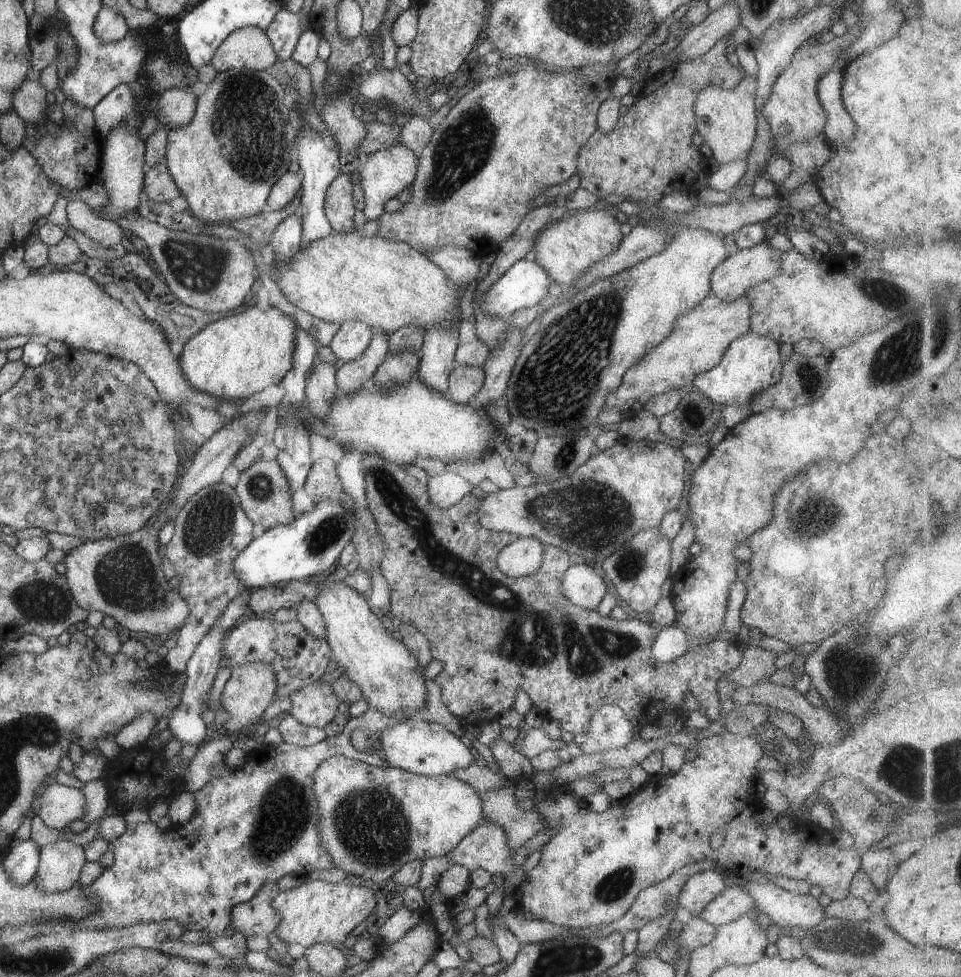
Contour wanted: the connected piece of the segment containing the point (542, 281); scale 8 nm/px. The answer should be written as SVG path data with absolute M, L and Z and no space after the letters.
M519 259L515 261L487 290L485 293L477 293L478 309L482 313L489 313L494 317L507 318L515 309L537 307L538 302L545 297L548 292L549 275L545 269L535 261Z

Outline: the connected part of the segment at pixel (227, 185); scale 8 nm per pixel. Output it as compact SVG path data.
M229 69L222 73L217 73L214 79L207 86L198 90L196 105L194 106L193 118L182 127L174 127L166 134L165 165L170 172L173 182L180 190L180 194L185 197L190 213L198 218L202 223L213 225L218 223L229 224L238 218L253 216L261 213L270 188L283 176L289 165L289 150L287 142L283 138L283 128L287 124L287 118L291 117L289 104L287 102L287 92L279 85L279 82L269 71L256 71L249 69Z

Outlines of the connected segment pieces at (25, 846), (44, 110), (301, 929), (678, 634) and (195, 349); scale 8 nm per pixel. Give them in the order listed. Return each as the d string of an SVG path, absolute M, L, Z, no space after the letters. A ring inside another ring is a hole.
M32 840L17 841L3 858L1 864L17 886L23 886L34 878L40 850Z
M25 78L19 88L12 94L12 108L24 122L36 126L44 114L47 115L49 106L45 101L45 89L38 81Z
M319 879L301 882L299 886L279 891L270 902L280 916L273 932L287 945L297 943L303 948L314 944L341 942L362 920L368 920L376 900L369 885L351 886L346 881L328 883Z
M667 626L656 634L650 647L650 654L659 662L668 663L686 655L692 649L691 644L683 630Z
M249 306L240 314L210 322L197 334L187 339L177 358L178 365L181 367L187 382L195 390L229 402L246 399L249 395L257 394L267 386L278 384L282 376L289 370L293 333L296 333L297 321L282 314L275 307L270 306L261 312L255 306Z

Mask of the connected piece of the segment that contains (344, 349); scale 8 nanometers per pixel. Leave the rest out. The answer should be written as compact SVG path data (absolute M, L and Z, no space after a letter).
M359 321L340 324L328 344L336 359L348 363L357 360L366 351L373 338L373 330Z

